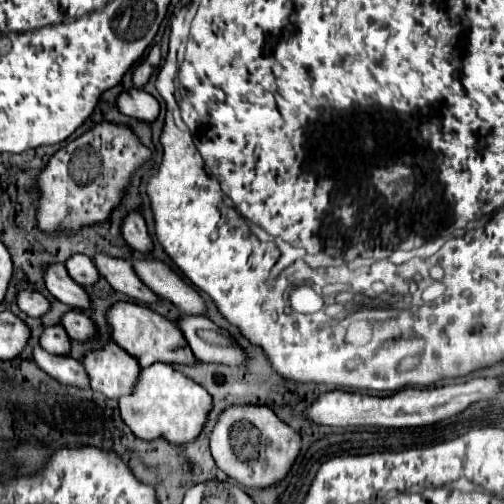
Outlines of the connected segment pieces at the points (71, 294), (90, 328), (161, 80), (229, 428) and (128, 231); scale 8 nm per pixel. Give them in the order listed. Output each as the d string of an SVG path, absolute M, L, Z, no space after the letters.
M45 266L43 270L43 282L45 288L63 304L69 304L71 308L87 310L91 306L89 296L85 294L83 286L73 282L65 270L65 266Z
M79 310L65 312L63 318L61 318L61 326L75 340L85 340L85 338L89 338L95 332L95 326L89 320L89 316L83 314L83 312L79 312Z
M169 50L167 54L167 60L164 61L163 67L160 67L158 74L156 75L156 88L160 95L166 102L167 110L169 110L169 104L177 104L177 111L180 114L180 108L176 99L176 73L178 70L177 53L172 53Z
M229 406L219 414L211 432L211 454L217 466L229 478L253 488L265 488L281 480L297 458L299 448L301 436L283 424L267 406Z
M129 212L123 222L121 222L121 234L125 238L125 242L139 250L139 252L149 252L151 250L151 238L147 234L147 226L145 220L139 212Z

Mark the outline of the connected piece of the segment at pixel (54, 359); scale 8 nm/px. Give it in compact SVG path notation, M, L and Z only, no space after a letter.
M35 346L33 360L43 372L47 372L51 378L55 378L61 384L79 386L79 388L89 386L89 378L85 374L81 362L73 360L71 356L55 356L55 354L49 354L47 350L43 350L41 346Z

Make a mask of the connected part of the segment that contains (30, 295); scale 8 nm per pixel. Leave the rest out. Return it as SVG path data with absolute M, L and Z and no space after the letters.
M21 290L17 292L17 306L27 314L27 316L43 316L49 310L49 302L39 294L39 292L29 292Z

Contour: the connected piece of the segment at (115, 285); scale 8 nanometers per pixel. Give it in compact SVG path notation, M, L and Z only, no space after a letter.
M97 254L97 258L93 258L99 274L111 284L113 290L119 290L135 300L141 300L141 302L155 302L159 300L157 294L153 294L135 274L133 266L127 262L127 260L121 260L121 258L113 258L113 256L107 256L107 254Z

